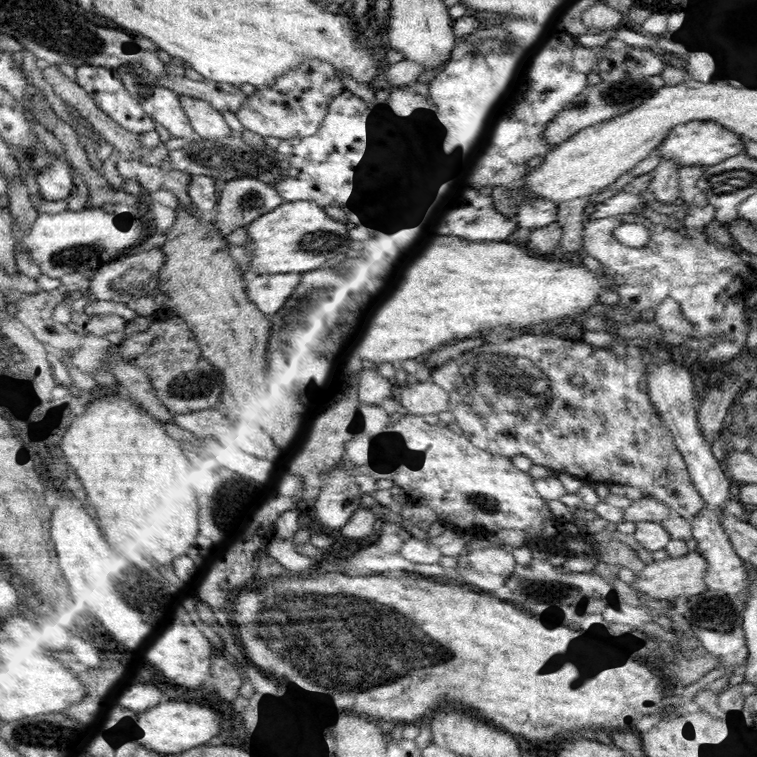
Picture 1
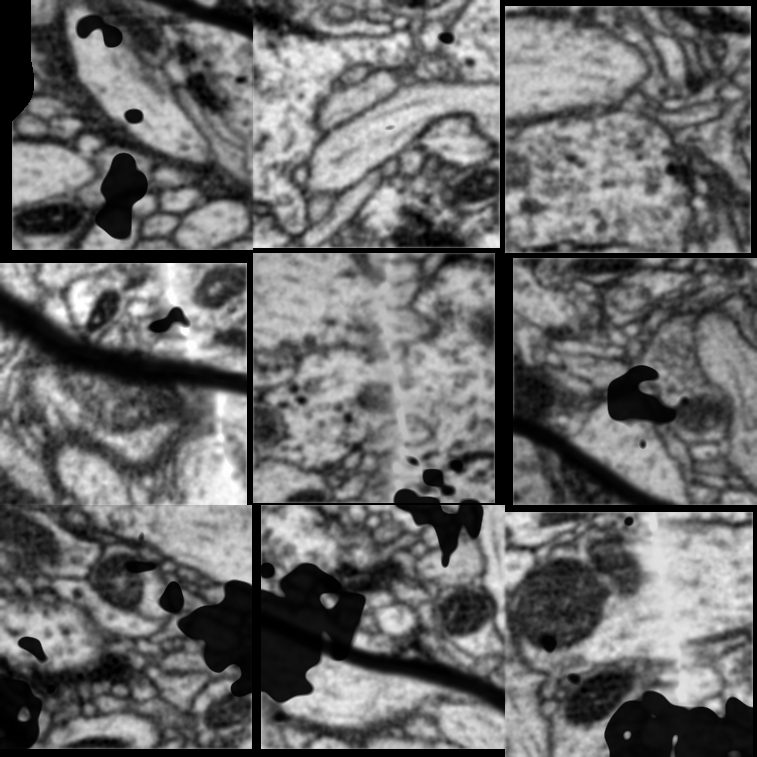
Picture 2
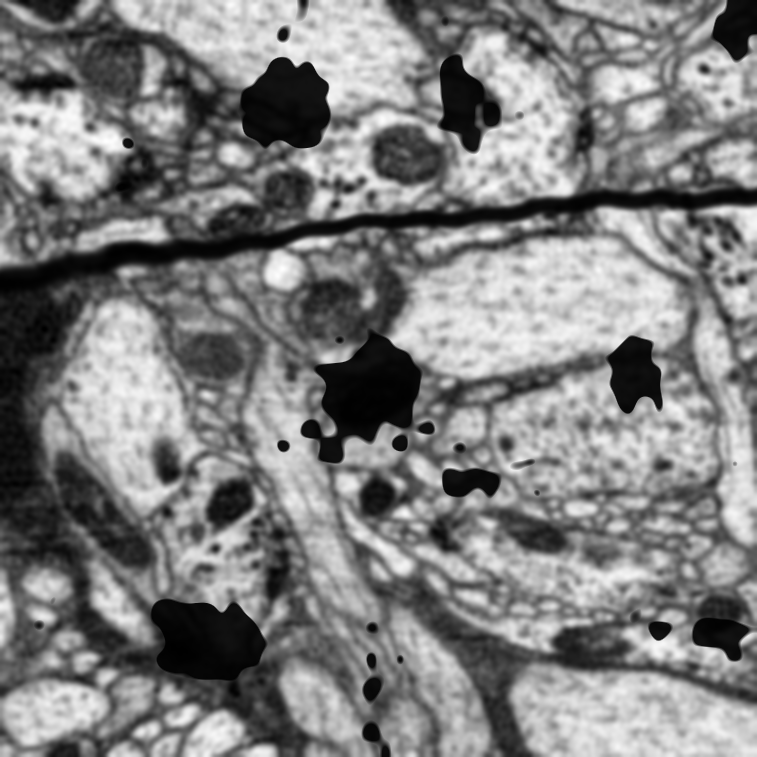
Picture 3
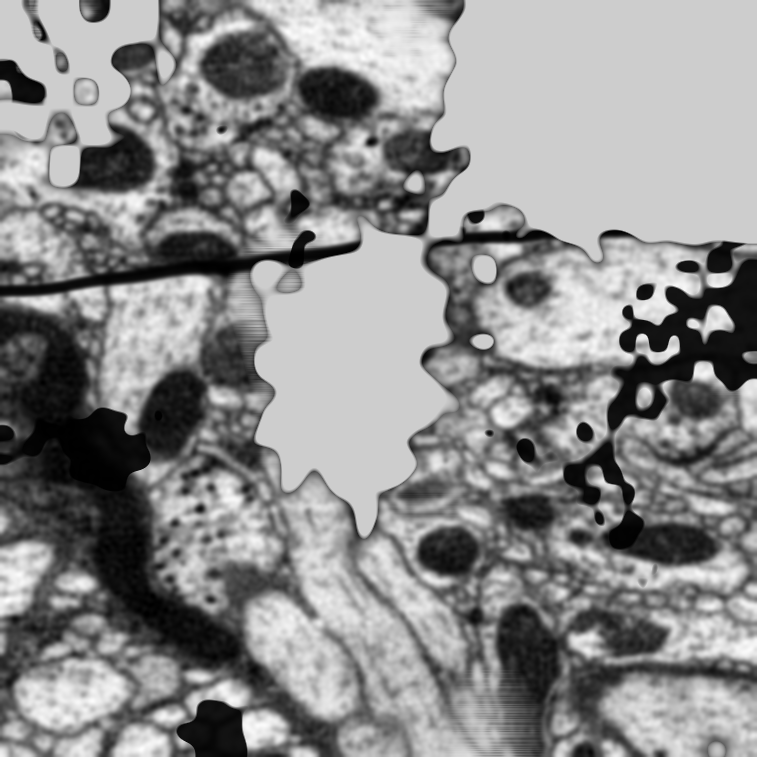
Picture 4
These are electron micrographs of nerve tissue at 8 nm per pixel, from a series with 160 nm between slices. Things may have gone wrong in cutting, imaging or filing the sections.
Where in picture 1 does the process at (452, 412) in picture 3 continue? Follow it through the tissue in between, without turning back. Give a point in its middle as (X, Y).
(421, 398)

